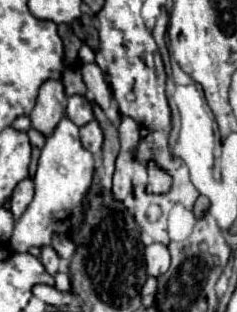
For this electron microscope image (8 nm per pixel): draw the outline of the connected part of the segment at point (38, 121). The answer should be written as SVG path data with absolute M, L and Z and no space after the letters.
M47 80L47 84L41 86L37 104L31 112L31 124L37 132L41 132L45 138L53 134L61 118L65 116L65 90L59 80Z

